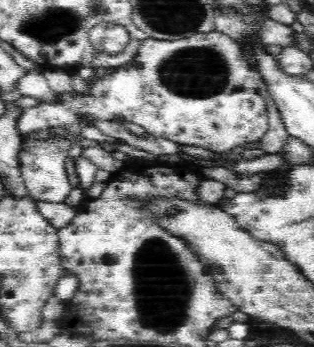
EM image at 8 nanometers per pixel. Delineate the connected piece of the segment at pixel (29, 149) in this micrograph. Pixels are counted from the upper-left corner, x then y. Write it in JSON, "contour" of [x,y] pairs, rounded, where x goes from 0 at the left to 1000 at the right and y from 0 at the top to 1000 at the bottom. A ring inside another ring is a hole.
{"contour":[[[57,389],[67,401],[57,438],[61,490],[67,493],[80,536],[92,545],[102,576],[178,579],[204,585],[220,550],[229,545],[207,467],[220,455],[226,427],[245,412],[220,392],[162,389],[156,398],[102,401],[80,389]]]}

